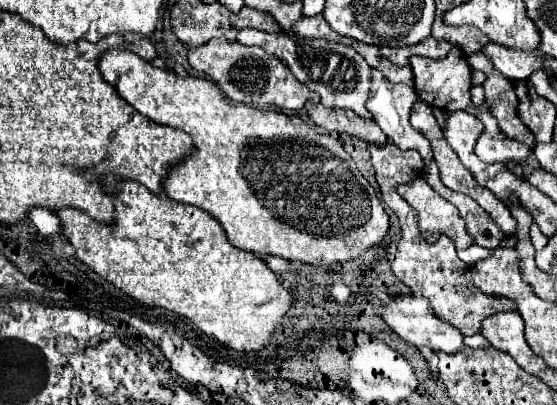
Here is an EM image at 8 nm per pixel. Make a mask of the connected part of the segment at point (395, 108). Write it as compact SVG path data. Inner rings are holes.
M373 69L373 79L371 79L371 95L369 95L369 101L367 101L367 109L373 113L373 119L375 123L385 131L385 135L389 137L389 141L393 141L399 149L407 151L407 149L417 149L423 157L423 163L427 165L431 159L433 159L433 153L431 153L431 145L429 145L429 139L425 139L425 135L421 135L419 131L415 131L409 123L409 115L411 115L411 107L413 103L417 101L417 95L411 87L401 87L401 85L395 85L395 83L389 83L381 71Z

